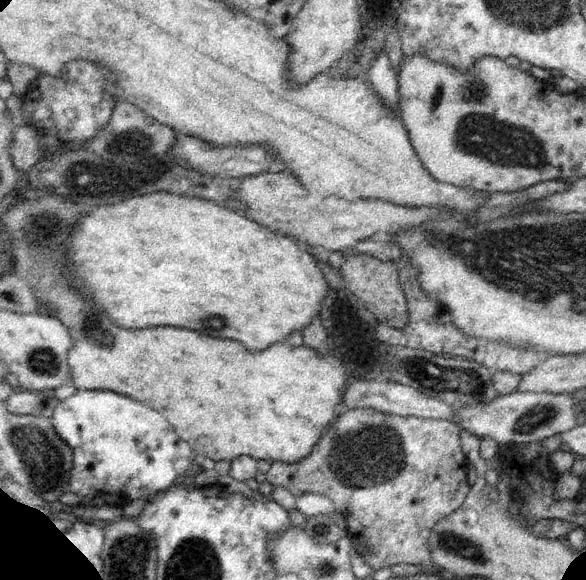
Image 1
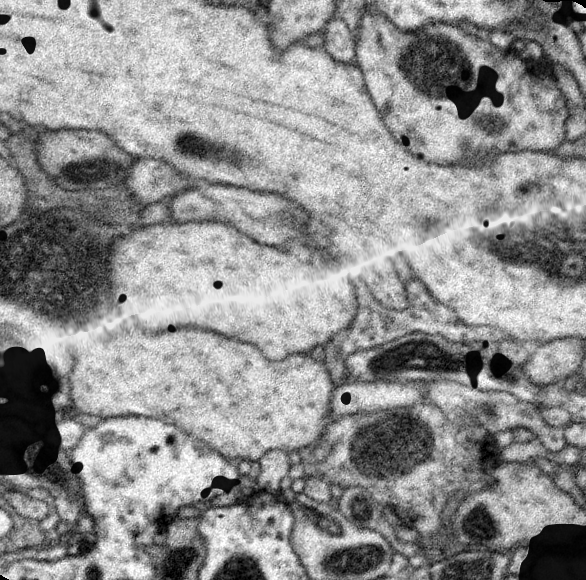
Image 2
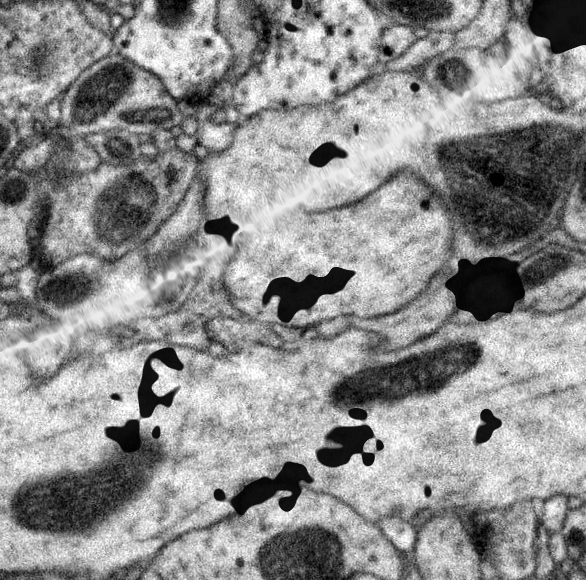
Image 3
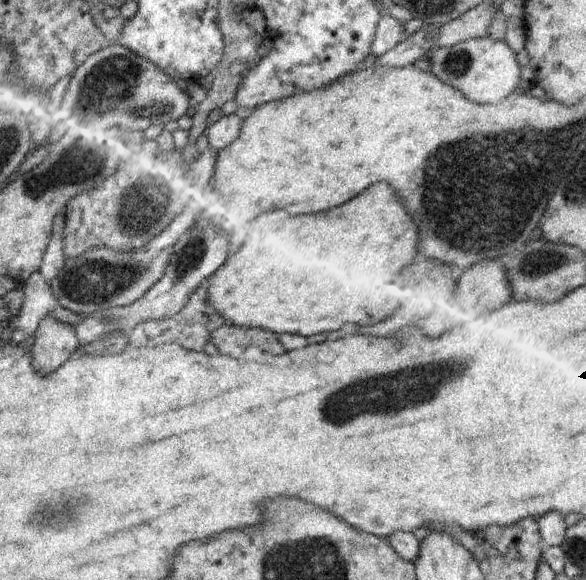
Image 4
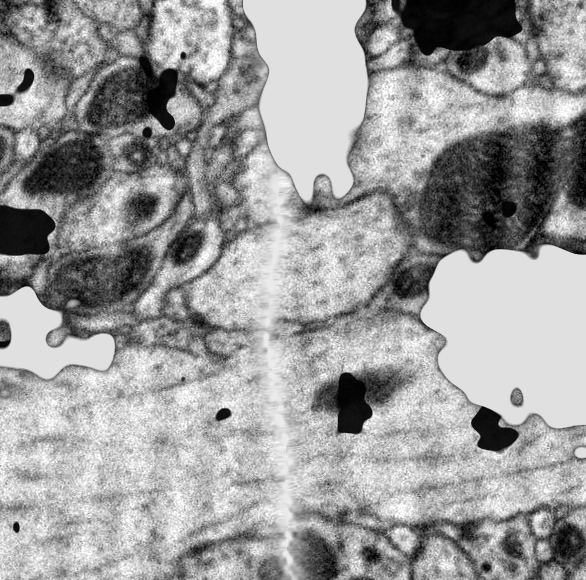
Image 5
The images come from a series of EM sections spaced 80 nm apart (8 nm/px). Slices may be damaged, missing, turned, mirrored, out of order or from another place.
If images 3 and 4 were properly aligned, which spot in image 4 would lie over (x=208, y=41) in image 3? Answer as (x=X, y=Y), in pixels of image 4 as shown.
(x=207, y=33)

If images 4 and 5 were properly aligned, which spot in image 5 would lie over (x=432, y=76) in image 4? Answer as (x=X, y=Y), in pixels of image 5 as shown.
(x=439, y=73)

